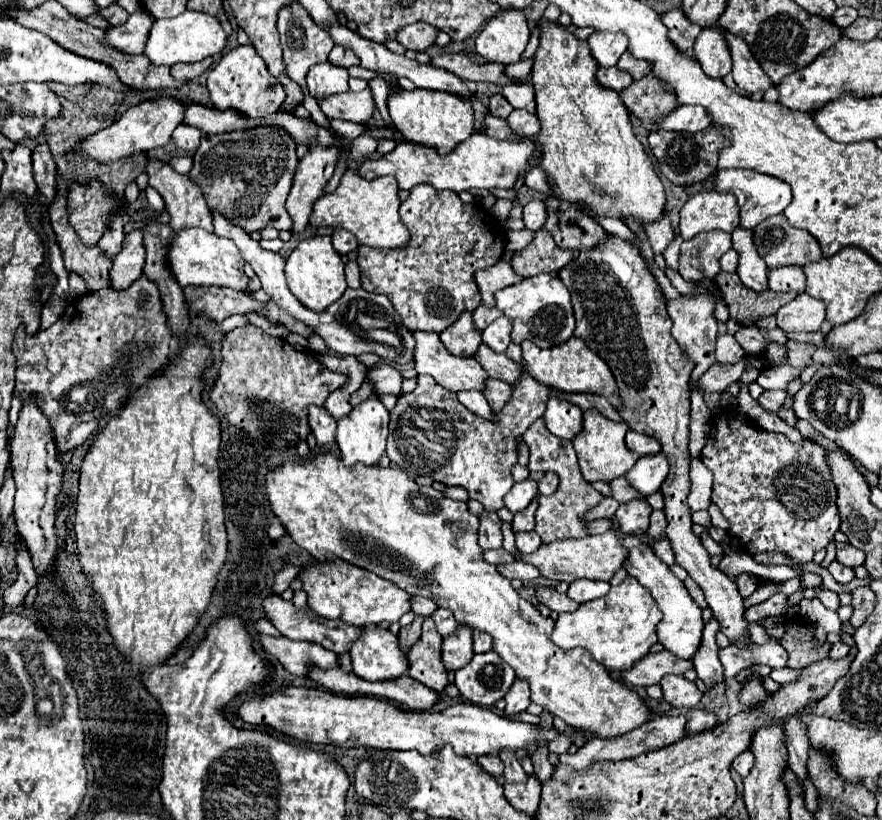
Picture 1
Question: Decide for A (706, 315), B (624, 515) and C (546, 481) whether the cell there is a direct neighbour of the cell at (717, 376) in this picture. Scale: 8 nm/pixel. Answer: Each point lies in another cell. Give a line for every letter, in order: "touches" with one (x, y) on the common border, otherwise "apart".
A: touches (702, 373)
B: apart
C: apart

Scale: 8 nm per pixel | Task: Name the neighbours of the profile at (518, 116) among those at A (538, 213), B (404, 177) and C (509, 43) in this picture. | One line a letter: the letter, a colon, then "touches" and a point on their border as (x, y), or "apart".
A: apart
B: touches (528, 136)
C: apart

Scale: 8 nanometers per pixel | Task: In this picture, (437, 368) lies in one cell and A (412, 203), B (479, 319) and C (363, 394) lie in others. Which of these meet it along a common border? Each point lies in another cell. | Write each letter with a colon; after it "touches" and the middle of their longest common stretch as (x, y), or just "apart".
A: touches (426, 330)
B: apart
C: apart

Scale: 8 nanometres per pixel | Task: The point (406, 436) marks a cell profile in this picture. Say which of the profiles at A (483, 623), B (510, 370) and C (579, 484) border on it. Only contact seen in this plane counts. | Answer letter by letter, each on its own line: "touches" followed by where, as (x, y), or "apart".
A: touches (404, 470)
B: touches (518, 377)
C: touches (528, 428)

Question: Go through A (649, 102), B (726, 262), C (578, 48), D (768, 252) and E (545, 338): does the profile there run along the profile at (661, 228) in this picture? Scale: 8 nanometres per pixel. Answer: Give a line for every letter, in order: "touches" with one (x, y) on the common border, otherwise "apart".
A: apart
B: apart
C: touches (656, 221)
D: apart
E: apart

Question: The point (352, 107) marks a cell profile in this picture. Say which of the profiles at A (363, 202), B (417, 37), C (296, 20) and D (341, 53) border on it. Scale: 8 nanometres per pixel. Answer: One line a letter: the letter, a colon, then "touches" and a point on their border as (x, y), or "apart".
A: apart
B: apart
C: touches (322, 110)
D: apart

